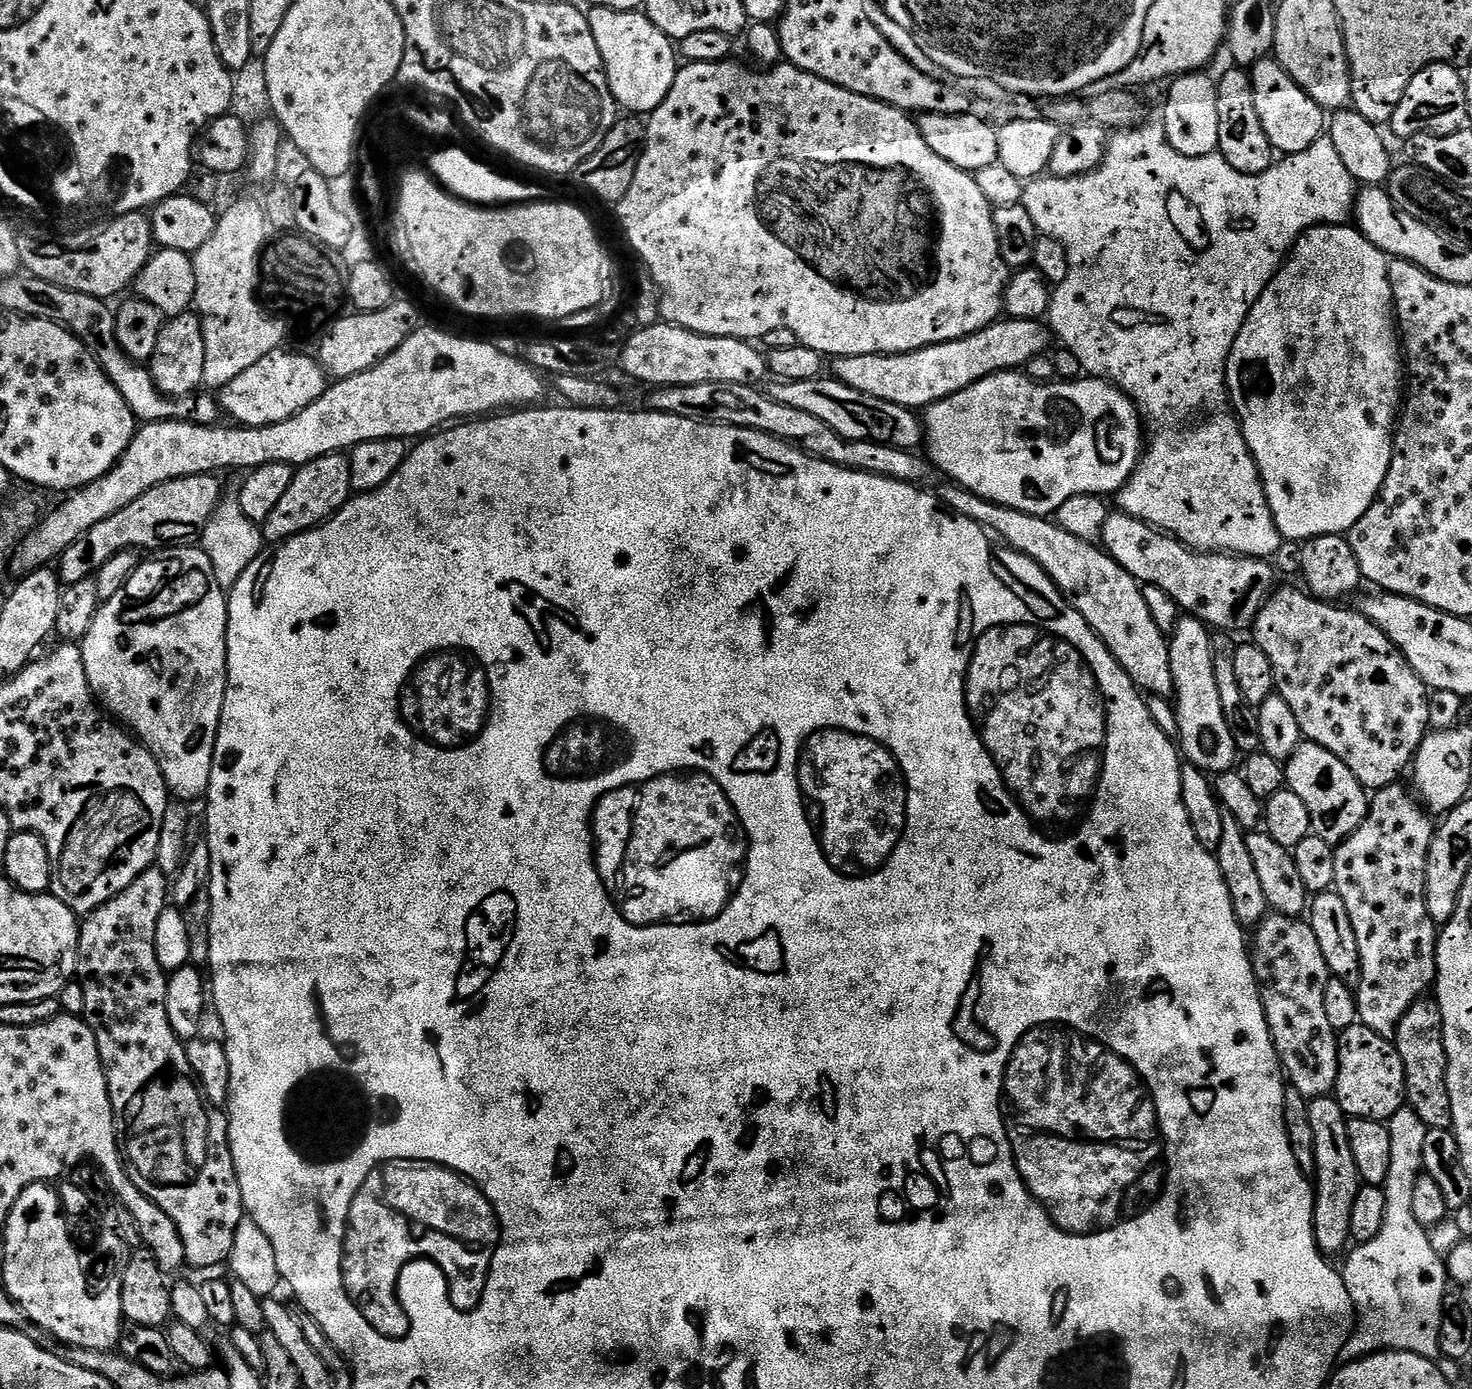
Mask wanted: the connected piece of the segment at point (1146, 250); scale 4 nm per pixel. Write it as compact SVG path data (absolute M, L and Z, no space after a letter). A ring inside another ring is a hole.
M1145 122L1138 128L1129 128L1127 130L1120 130L1115 133L1116 136L1107 141L1106 151L1104 154L1104 161L1100 164L1099 168L1094 172L1087 172L1084 176L1054 176L1049 175L1047 178L1037 178L1027 185L1028 188L1024 192L1024 199L1022 199L1022 205L1029 212L1030 218L1033 219L1034 226L1036 227L1037 233L1041 237L1048 237L1050 239L1056 239L1058 242L1065 247L1066 254L1069 258L1069 273L1066 275L1066 280L1062 283L1055 285L1054 291L1052 292L1052 301L1048 307L1048 315L1046 317L1046 323L1055 339L1057 341L1061 340L1063 347L1067 351L1074 354L1074 358L1078 358L1081 369L1089 377L1095 378L1097 380L1107 380L1108 383L1113 384L1116 388L1121 388L1121 390L1127 394L1130 399L1136 404L1136 407L1140 410L1141 417L1153 420L1160 428L1168 428L1165 432L1156 432L1153 436L1150 436L1150 447L1141 455L1140 463L1137 464L1136 469L1132 471L1132 477L1129 478L1128 483L1120 489L1119 492L1115 493L1114 500L1117 500L1119 511L1125 512L1130 518L1138 518L1142 522L1146 522L1151 528L1159 528L1161 532L1172 536L1176 540L1181 540L1185 546L1192 549L1194 552L1223 552L1225 554L1231 554L1233 556L1254 556L1258 560L1268 560L1272 558L1272 555L1279 550L1280 544L1282 545L1282 537L1278 526L1274 522L1274 518L1270 514L1270 506L1268 505L1268 499L1264 493L1264 483L1260 481L1260 471L1256 468L1256 463L1254 458L1250 454L1250 450L1246 446L1246 438L1242 434L1240 429L1240 422L1236 419L1235 415L1231 411L1228 412L1216 412L1219 410L1223 404L1227 405L1229 403L1230 397L1226 387L1226 381L1224 375L1226 374L1226 366L1228 365L1228 355L1230 350L1234 346L1234 338L1238 338L1238 334L1242 330L1242 326L1246 322L1246 318L1250 314L1250 310L1254 306L1254 302L1258 302L1258 298L1262 294L1262 290L1266 290L1266 286L1270 283L1273 278L1276 277L1276 271L1284 265L1284 261L1288 259L1292 247L1294 247L1300 240L1300 235L1303 232L1308 232L1312 228L1319 228L1321 224L1342 224L1347 225L1349 221L1353 219L1354 209L1356 206L1356 197L1358 195L1358 185L1355 180L1352 179L1350 170L1346 170L1346 165L1342 162L1342 157L1339 156L1338 150L1334 147L1334 142L1328 135L1323 135L1319 140L1314 142L1314 146L1310 146L1305 152L1297 152L1295 154L1289 155L1287 158L1281 162L1273 163L1270 170L1266 170L1262 174L1257 176L1251 176L1250 174L1242 174L1238 170L1234 170L1234 166L1230 166L1230 162L1226 162L1223 156L1217 154L1215 156L1203 156L1202 158L1186 158L1186 154L1178 154L1178 150L1174 150L1174 146L1170 146L1170 142L1166 138L1164 133L1163 123L1156 122L1156 124L1151 124L1151 122ZM1191 416L1212 416L1209 420L1200 420L1196 424L1196 428L1192 428L1189 432L1179 432L1178 429L1172 428L1175 424L1180 424L1183 420L1188 420Z

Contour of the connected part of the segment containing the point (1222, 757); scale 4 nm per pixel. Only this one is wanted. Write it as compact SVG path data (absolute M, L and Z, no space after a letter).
M1185 615L1171 633L1170 674L1174 678L1174 707L1178 714L1178 748L1183 759L1205 774L1230 772L1237 767L1238 753L1232 725L1218 698L1218 682L1214 678L1213 633L1195 616Z

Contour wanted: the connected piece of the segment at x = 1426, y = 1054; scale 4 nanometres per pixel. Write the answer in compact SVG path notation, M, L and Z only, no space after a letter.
M1421 998L1412 1004L1410 1010L1396 1027L1395 1046L1404 1063L1404 1091L1406 1104L1422 1118L1427 1128L1452 1127L1450 1094L1448 1093L1448 1059L1444 1045L1442 1010L1435 999Z

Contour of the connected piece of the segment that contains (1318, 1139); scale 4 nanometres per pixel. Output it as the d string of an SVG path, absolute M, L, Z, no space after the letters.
M1323 1096L1311 1101L1308 1109L1310 1126L1314 1126L1314 1158L1316 1159L1314 1177L1316 1205L1312 1211L1314 1238L1325 1257L1333 1258L1332 1256L1338 1255L1340 1251L1343 1253L1349 1247L1350 1206L1354 1206L1354 1198L1362 1186L1362 1181L1358 1174L1358 1166L1354 1162L1354 1154L1350 1150L1349 1117L1344 1115L1342 1106L1332 1096Z

